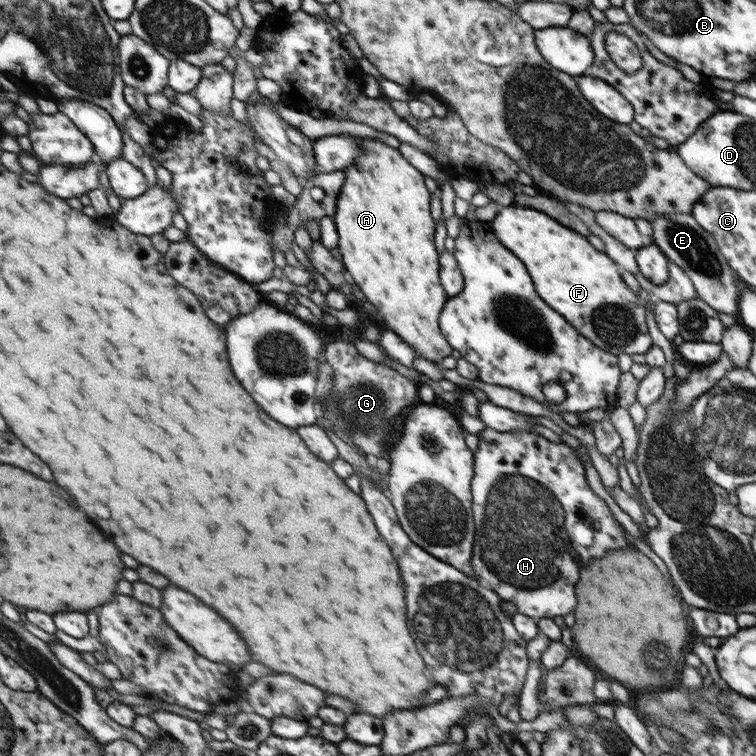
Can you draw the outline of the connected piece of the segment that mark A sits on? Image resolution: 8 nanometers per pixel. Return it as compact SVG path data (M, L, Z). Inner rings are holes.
M360 137L362 151L354 164L346 167L346 181L338 193L336 212L332 218L339 236L340 254L345 270L352 276L369 303L378 309L379 323L394 331L408 343L416 356L440 364L450 356L453 347L442 334L441 313L448 304L448 294L440 286L438 252L434 244L434 220L430 216L430 192L424 186L424 176L398 152L372 137Z

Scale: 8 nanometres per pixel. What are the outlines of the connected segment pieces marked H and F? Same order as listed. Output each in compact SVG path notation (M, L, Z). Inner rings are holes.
M488 427L480 430L477 438L475 473L471 484L472 510L478 536L471 564L477 579L497 591L501 600L512 601L518 607L518 613L535 620L562 618L578 608L576 584L580 570L584 570L592 558L602 558L602 552L628 546L620 523L608 510L607 503L590 488L582 462L565 443L555 444L530 431L502 432Z
M510 203L508 208L499 207L497 215L490 222L490 227L493 234L508 250L514 250L513 253L518 254L518 258L522 258L522 262L526 262L526 266L530 266L530 274L534 274L534 286L536 286L538 296L544 302L550 302L550 306L554 306L554 310L558 310L558 314L562 314L564 318L570 318L570 322L574 322L574 326L578 326L581 334L598 348L610 351L610 354L632 355L648 352L652 346L652 340L650 340L650 334L646 328L644 306L634 296L634 292L624 284L624 280L620 278L610 256L594 250L594 246L584 236L558 224L554 218L546 216L544 212L530 210L530 208L522 210L522 208L514 208L514 206L516 205Z

